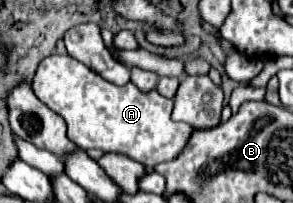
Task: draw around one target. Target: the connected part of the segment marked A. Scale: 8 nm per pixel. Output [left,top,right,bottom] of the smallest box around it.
[34,54,192,166]

